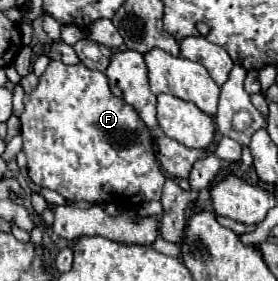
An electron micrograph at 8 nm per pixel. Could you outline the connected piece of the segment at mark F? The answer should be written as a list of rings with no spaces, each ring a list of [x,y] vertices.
[[[49,62],[47,70],[39,76],[37,88],[31,94],[25,94],[21,122],[23,152],[27,154],[29,178],[35,186],[47,186],[59,192],[65,200],[85,200],[91,204],[127,204],[129,198],[129,210],[139,208],[143,202],[161,198],[165,172],[155,154],[155,140],[137,110],[123,98],[113,96],[103,72],[89,70],[81,62],[73,66]]]

